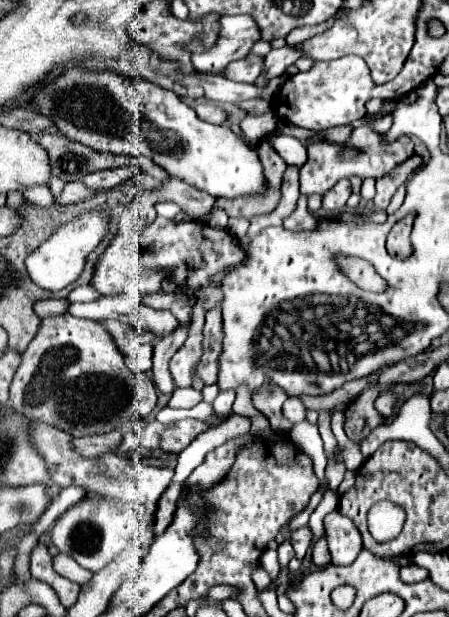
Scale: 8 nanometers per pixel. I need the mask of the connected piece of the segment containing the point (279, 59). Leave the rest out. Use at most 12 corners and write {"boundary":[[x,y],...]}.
{"boundary":[[292,46],[272,50],[256,86],[264,88],[272,78],[282,76],[296,62]]}

